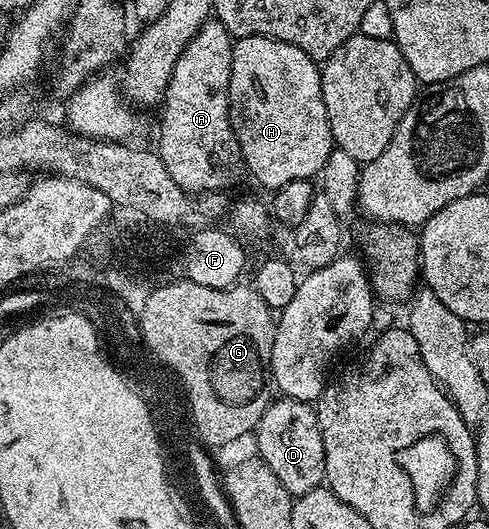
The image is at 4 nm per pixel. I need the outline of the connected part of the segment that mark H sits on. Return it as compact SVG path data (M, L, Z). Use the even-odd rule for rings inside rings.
M252 35L236 40L233 45L233 64L229 82L229 120L245 160L245 170L263 186L276 189L287 181L312 180L320 176L327 157L335 149L327 109L323 105L321 73L310 55L290 43Z

